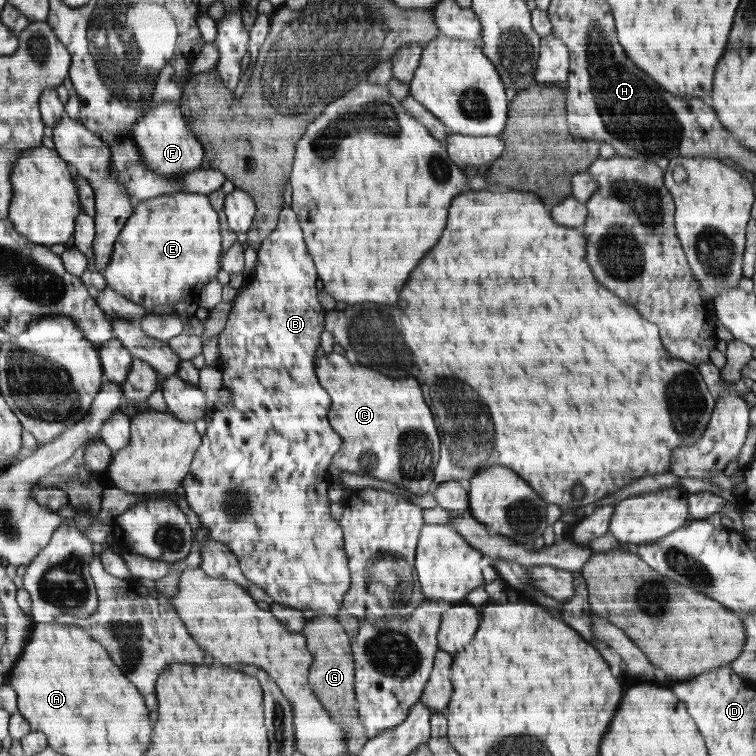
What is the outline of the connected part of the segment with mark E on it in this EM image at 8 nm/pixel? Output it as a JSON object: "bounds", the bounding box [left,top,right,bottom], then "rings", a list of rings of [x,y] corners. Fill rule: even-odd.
{"bounds":[103,193,222,310],"rings":[[[166,193],[135,205],[132,217],[125,223],[103,277],[106,285],[131,303],[147,310],[160,304],[176,304],[176,300],[194,300],[206,284],[216,280],[220,270],[222,236],[218,212],[208,195]]]}

